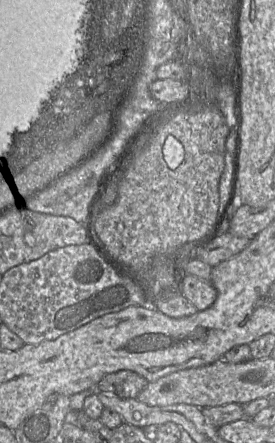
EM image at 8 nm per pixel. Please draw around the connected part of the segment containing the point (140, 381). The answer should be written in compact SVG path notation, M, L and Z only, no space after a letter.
M121 370L109 373L97 385L97 390L120 398L136 399L149 382L140 374Z

